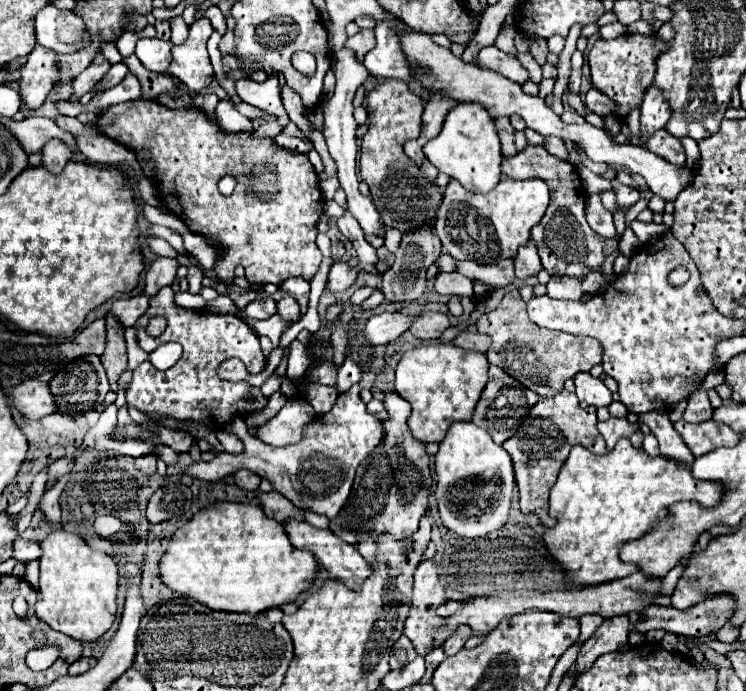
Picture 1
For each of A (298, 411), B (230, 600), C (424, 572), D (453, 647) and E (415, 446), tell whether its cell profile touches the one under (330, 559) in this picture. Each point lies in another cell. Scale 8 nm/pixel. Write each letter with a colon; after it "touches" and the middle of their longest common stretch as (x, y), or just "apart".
A: apart
B: touches (300, 548)
C: apart
D: apart
E: touches (339, 537)

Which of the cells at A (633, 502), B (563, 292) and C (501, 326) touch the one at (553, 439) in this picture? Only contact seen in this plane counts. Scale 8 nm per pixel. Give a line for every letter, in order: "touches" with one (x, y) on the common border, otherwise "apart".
A: touches (559, 473)
B: apart
C: touches (552, 394)

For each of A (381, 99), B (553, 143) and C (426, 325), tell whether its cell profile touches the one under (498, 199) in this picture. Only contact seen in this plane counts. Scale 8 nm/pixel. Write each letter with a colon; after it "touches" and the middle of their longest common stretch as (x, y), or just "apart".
A: touches (438, 206)
B: apart
C: apart

